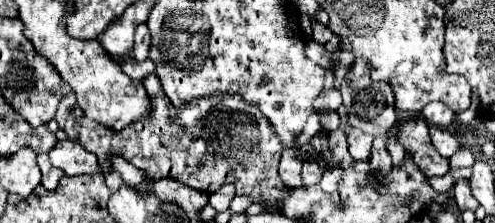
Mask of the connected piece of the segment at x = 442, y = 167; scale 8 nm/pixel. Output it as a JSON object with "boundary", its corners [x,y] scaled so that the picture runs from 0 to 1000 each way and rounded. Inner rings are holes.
{"boundary":[[[855,534],[822,543],[798,605],[798,623],[818,659],[818,677],[834,704],[842,749],[863,794],[891,794],[907,776],[907,713],[887,695],[867,623],[867,570]]]}

